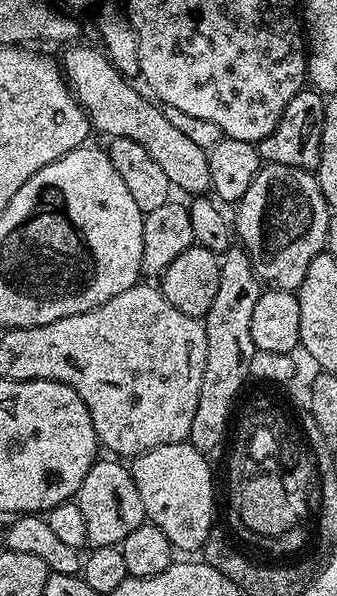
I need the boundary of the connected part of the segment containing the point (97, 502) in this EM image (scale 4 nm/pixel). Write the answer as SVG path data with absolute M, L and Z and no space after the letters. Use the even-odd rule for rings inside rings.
M109 456L94 462L87 476L83 476L83 484L75 501L87 524L90 547L120 546L123 540L127 540L127 536L131 536L131 532L135 532L135 528L147 521L139 488L135 488L132 469L124 461Z

